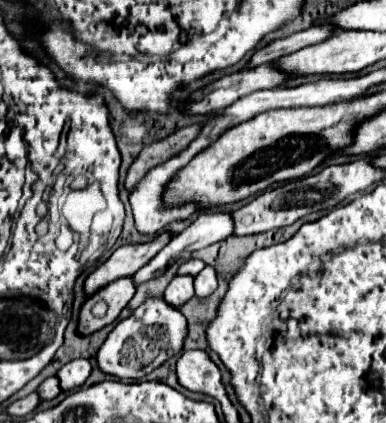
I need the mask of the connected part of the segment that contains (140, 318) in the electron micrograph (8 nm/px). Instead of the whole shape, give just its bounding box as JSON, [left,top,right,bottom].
[96,296,188,380]

